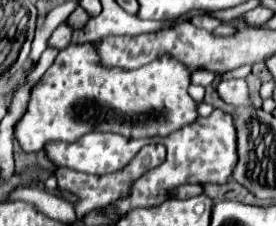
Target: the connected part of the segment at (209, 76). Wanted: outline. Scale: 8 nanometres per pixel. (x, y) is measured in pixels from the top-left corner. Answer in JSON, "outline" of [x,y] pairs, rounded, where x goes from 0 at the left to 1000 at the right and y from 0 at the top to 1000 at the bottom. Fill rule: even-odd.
{"outline":[[[703,310],[696,319],[696,372],[725,372],[725,381],[754,381],[768,354],[775,354],[775,319],[754,319],[754,310]]]}

